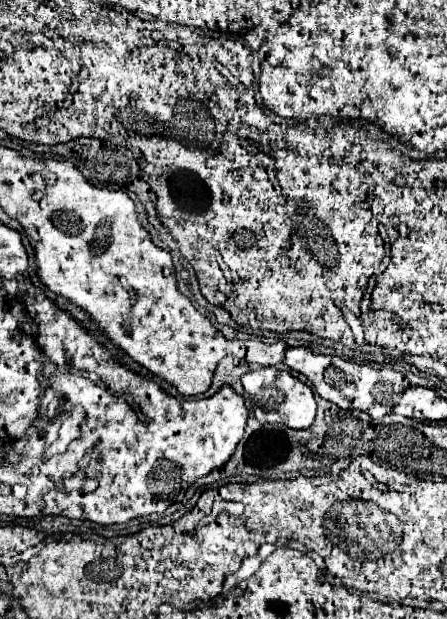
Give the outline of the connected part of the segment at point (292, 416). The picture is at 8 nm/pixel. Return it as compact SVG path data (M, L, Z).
M260 368L242 376L242 386L250 396L250 406L260 424L284 424L292 430L306 430L314 422L316 402L312 390L286 370Z

